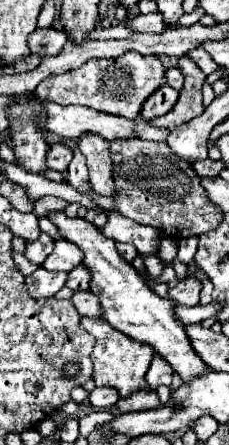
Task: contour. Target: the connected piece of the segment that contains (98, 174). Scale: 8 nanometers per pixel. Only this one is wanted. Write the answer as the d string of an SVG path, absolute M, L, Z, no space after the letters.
M85 133L79 137L79 149L87 157L87 167L89 167L89 181L93 189L99 195L113 195L113 179L111 179L111 169L113 161L109 161L109 145L105 145L105 139L93 133Z

